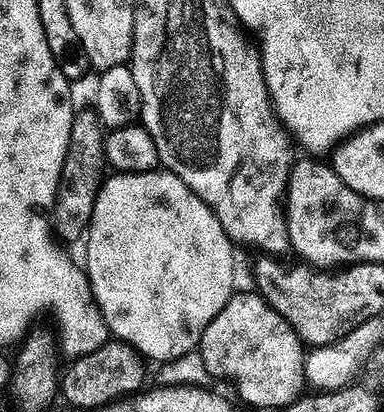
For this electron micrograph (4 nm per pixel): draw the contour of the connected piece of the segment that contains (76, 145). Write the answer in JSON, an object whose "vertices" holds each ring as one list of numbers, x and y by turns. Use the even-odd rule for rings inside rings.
{"vertices":[[78,110,71,125,71,141,67,145,67,157,63,157,63,169,55,193,51,212,51,231,58,240,80,240,86,234,97,191,103,182,103,124,96,110]]}

